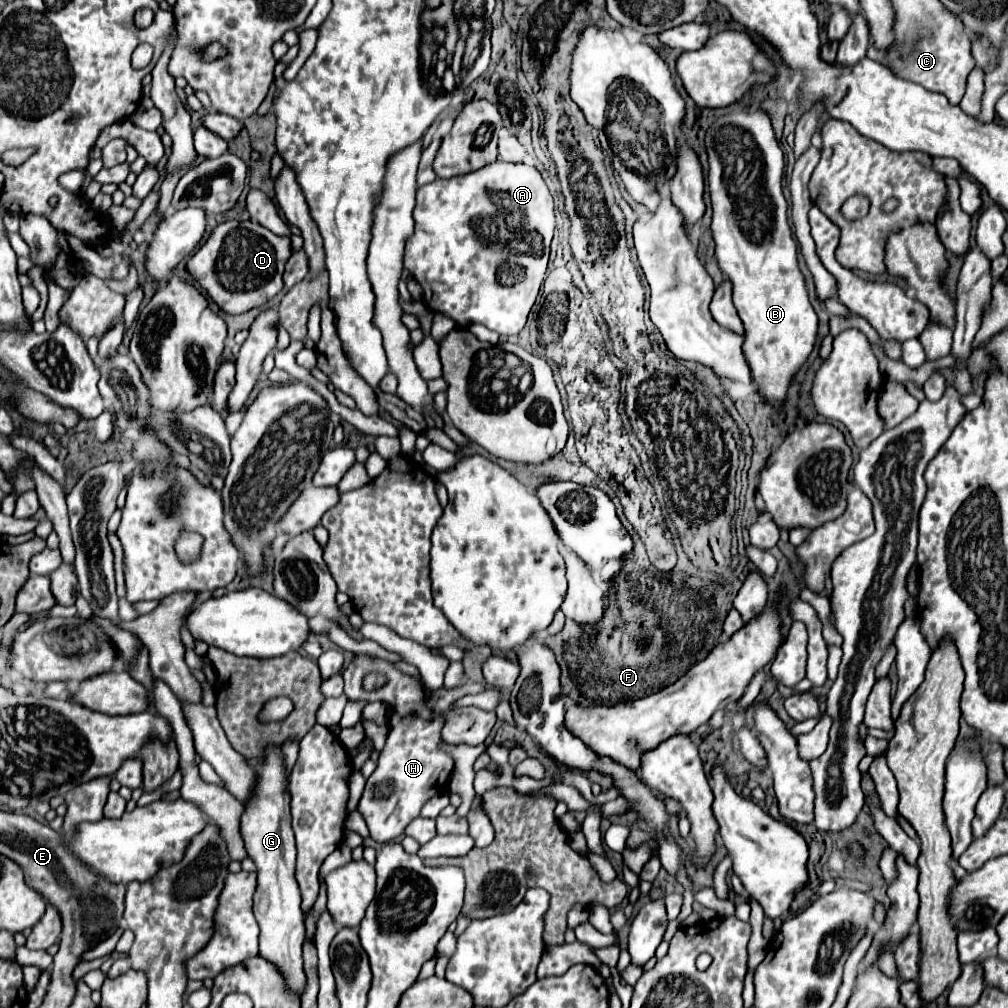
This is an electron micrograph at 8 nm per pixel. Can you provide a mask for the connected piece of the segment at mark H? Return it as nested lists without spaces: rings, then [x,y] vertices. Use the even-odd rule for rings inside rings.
[[[355,655],[351,665],[343,673],[345,695],[351,701],[383,701],[391,707],[387,743],[379,753],[377,769],[367,779],[363,797],[359,801],[359,813],[363,815],[369,835],[377,843],[389,843],[401,839],[407,823],[419,817],[421,807],[431,797],[439,795],[439,783],[445,783],[453,771],[453,759],[439,751],[443,715],[435,715],[425,705],[425,695],[417,679],[397,671],[391,663],[373,655]],[[369,673],[381,673],[387,677],[387,685],[381,691],[365,691],[363,677]]]

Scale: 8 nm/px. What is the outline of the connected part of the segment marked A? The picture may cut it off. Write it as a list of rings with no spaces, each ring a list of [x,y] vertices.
[[[495,161],[489,163],[485,167],[481,167],[479,171],[467,173],[467,175],[459,175],[453,179],[437,179],[435,183],[423,185],[417,191],[417,207],[413,211],[413,219],[415,219],[415,233],[407,239],[405,245],[405,269],[421,283],[423,287],[423,303],[431,309],[437,311],[449,319],[455,321],[457,327],[467,329],[469,325],[481,323],[487,329],[497,331],[499,335],[517,335],[525,323],[527,323],[527,315],[537,299],[537,293],[541,289],[541,283],[545,279],[545,269],[547,269],[547,259],[549,259],[549,245],[553,239],[553,231],[555,231],[555,213],[553,213],[553,197],[543,181],[543,177],[539,175],[539,171],[535,167],[525,167],[525,165],[515,165],[515,163],[505,163],[505,161]]]

